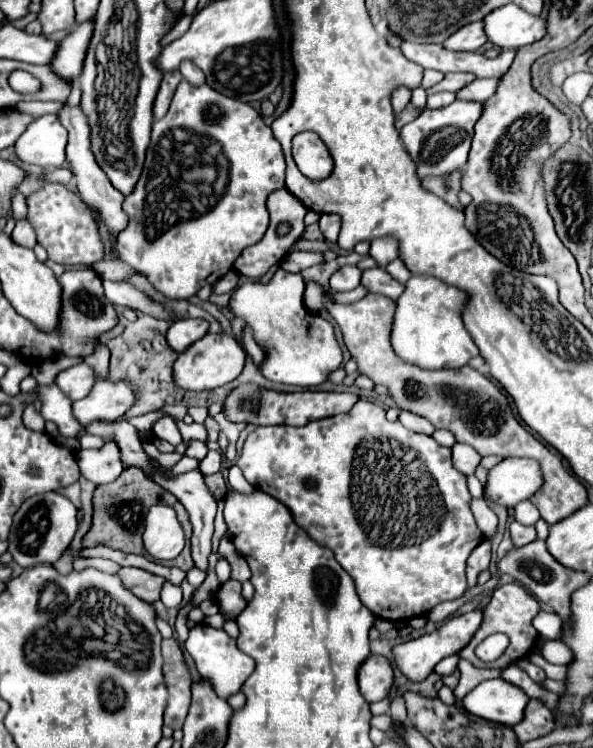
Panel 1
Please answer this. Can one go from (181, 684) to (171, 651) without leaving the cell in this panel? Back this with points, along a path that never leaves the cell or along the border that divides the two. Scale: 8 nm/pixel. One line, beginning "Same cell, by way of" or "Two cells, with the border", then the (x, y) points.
Same cell, by way of (177, 667)

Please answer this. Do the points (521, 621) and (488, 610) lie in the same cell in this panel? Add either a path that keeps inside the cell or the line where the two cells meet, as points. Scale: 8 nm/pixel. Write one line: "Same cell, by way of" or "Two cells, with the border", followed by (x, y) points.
Same cell, by way of (505, 610)

